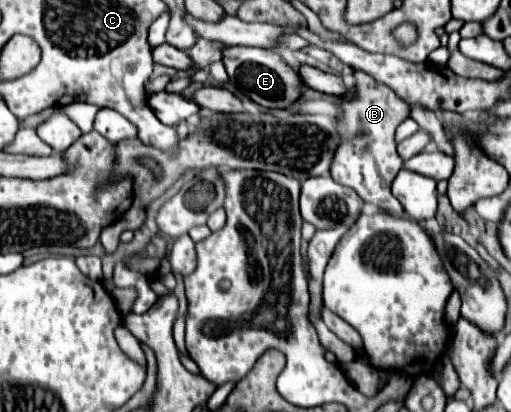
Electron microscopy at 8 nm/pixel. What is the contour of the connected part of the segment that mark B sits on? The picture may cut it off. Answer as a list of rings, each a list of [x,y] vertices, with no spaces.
[[[354,70],[354,82],[354,96],[348,100],[342,98],[338,104],[338,108],[342,110],[342,116],[338,116],[338,134],[342,134],[342,146],[338,146],[338,150],[334,152],[330,174],[338,184],[356,190],[356,194],[364,202],[370,202],[392,216],[402,216],[404,208],[392,196],[390,184],[404,164],[404,160],[396,152],[394,132],[406,120],[410,108],[406,106],[406,102],[402,102],[402,98],[398,98],[398,94],[394,94],[394,90],[382,86],[362,70]]]

